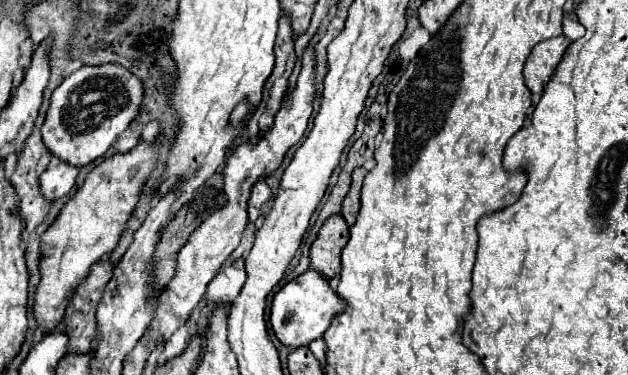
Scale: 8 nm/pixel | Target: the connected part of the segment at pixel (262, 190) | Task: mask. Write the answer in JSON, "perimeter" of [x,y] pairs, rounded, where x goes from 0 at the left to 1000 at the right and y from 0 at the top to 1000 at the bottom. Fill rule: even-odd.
{"perimeter":[[[411,480],[404,496],[401,496],[401,517],[398,517],[398,533],[395,533],[395,576],[398,587],[404,592],[411,576],[414,576],[414,549],[430,533],[433,512],[427,501],[427,491],[420,480]]]}

